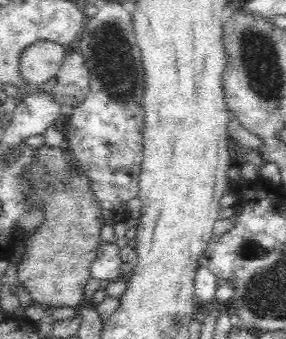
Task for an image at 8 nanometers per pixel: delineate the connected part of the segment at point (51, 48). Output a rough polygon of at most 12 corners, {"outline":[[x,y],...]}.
{"outline":[[49,41],[28,46],[19,60],[31,87],[61,70],[69,47]]}

